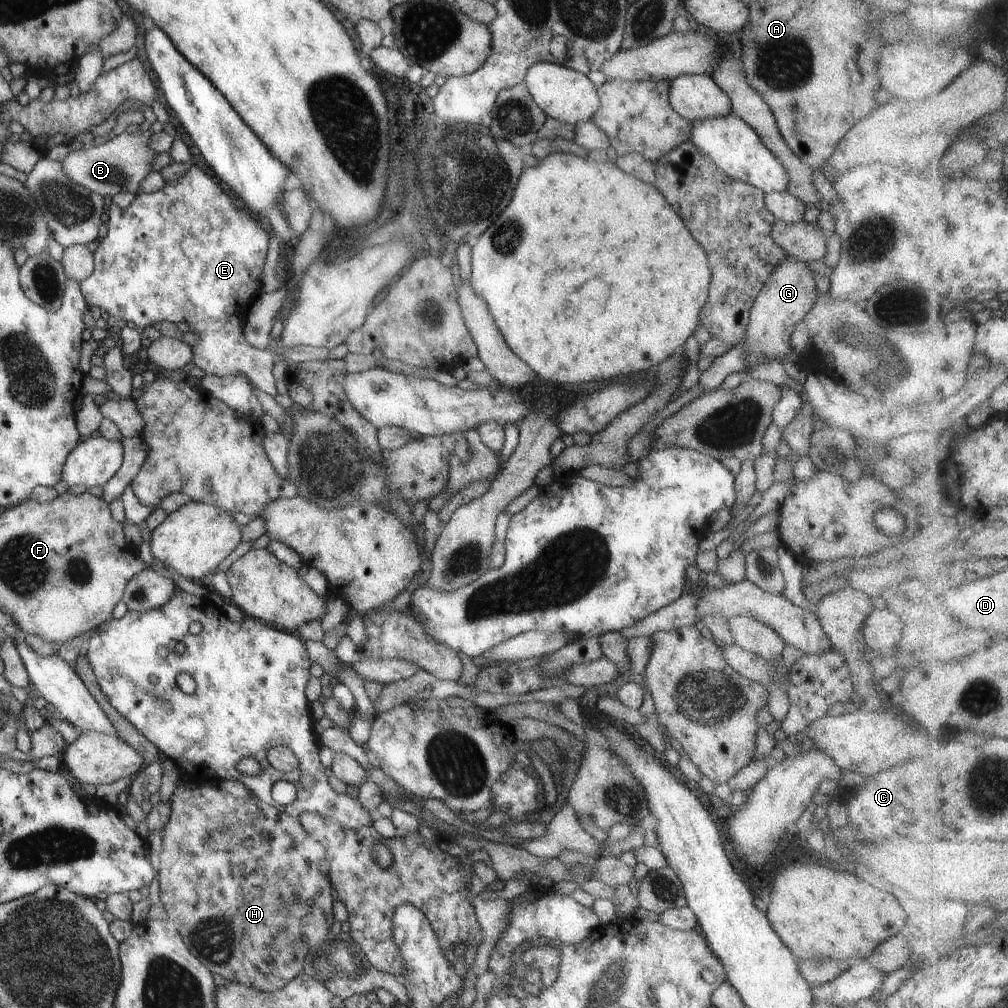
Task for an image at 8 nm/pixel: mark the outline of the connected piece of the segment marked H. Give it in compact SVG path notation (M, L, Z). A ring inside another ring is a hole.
M177 784L170 796L170 813L162 828L161 850L158 854L158 866L156 871L159 883L158 899L163 903L166 919L175 924L179 936L183 938L183 944L187 946L190 953L198 957L199 962L205 966L211 974L219 974L224 981L237 982L260 991L279 990L283 988L291 978L297 976L304 970L304 958L311 946L321 942L325 935L329 934L329 926L334 922L332 914L333 898L331 898L331 883L329 882L329 862L325 856L325 850L314 838L311 838L298 818L285 814L280 808L267 806L253 796L246 798L235 798L229 793L222 791L219 787L194 785L188 788ZM301 878L315 878L313 884L307 884ZM225 928L231 928L231 938L227 936Z

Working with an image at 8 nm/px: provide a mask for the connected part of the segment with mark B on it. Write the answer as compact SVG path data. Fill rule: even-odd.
M151 128L143 130L139 136L124 131L97 147L81 148L69 152L62 160L63 177L73 180L75 184L102 197L112 197L121 192L136 195L145 174L153 171L151 160L155 158L155 152L147 144L151 131Z

